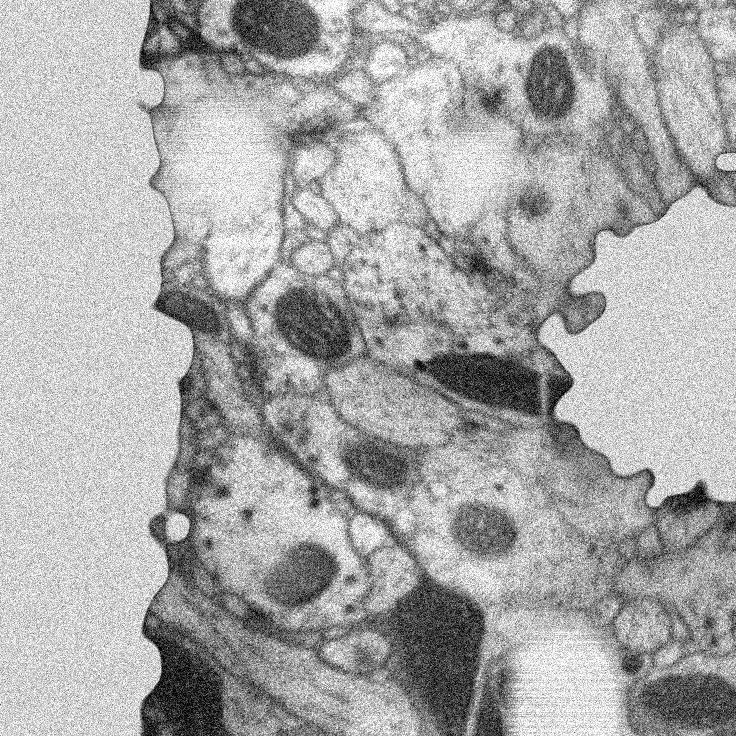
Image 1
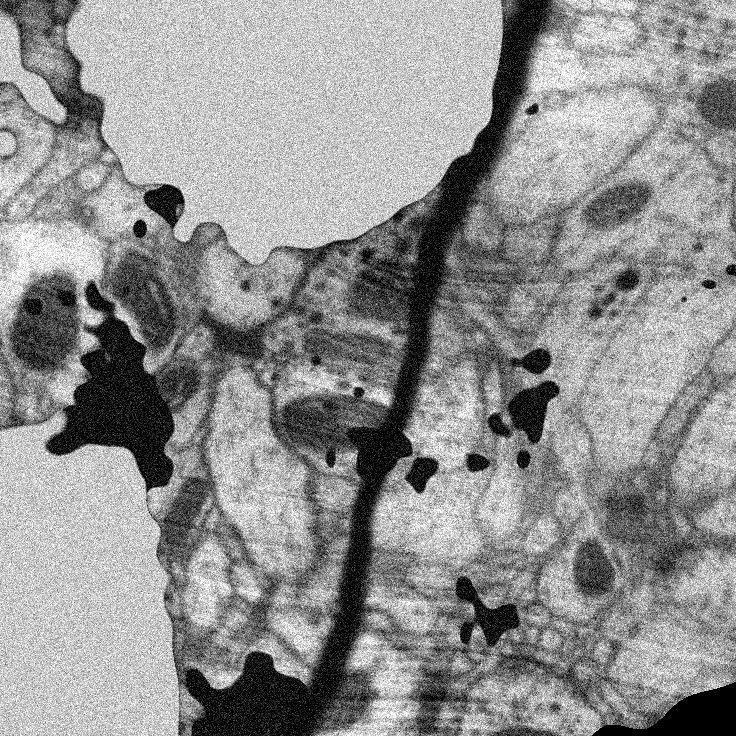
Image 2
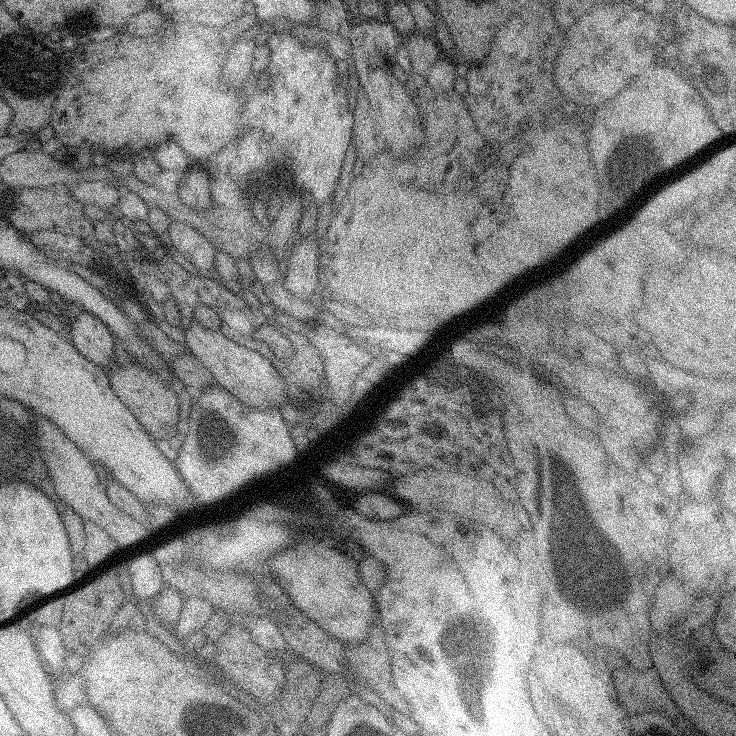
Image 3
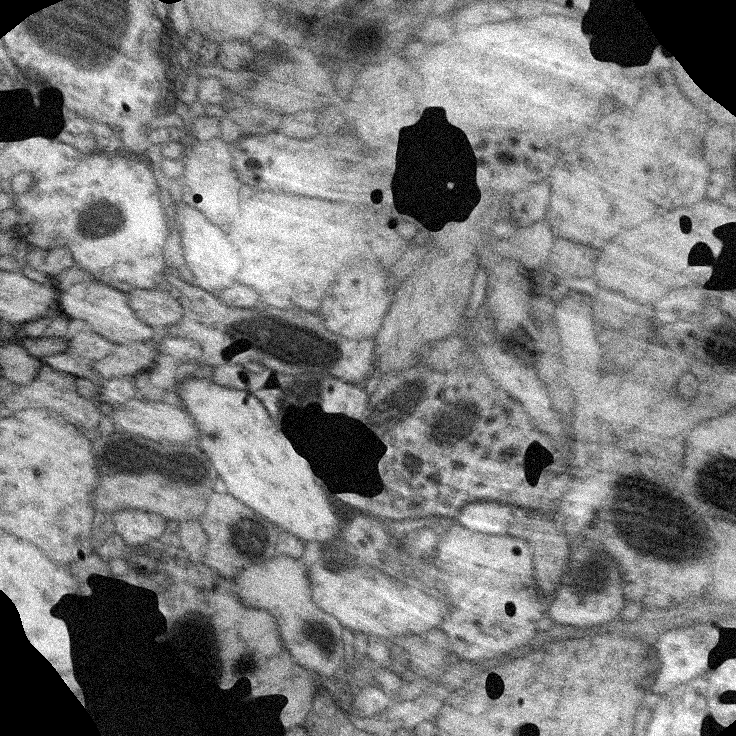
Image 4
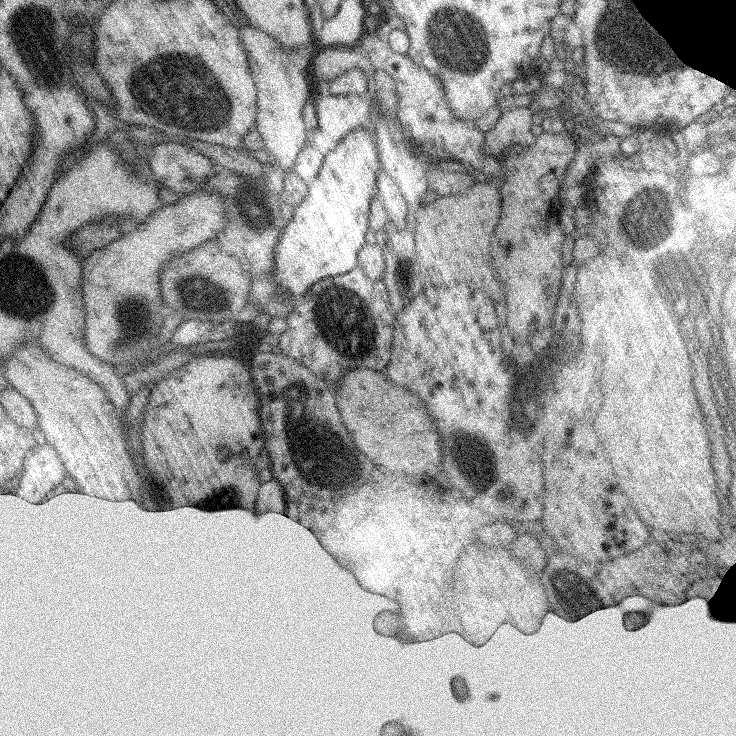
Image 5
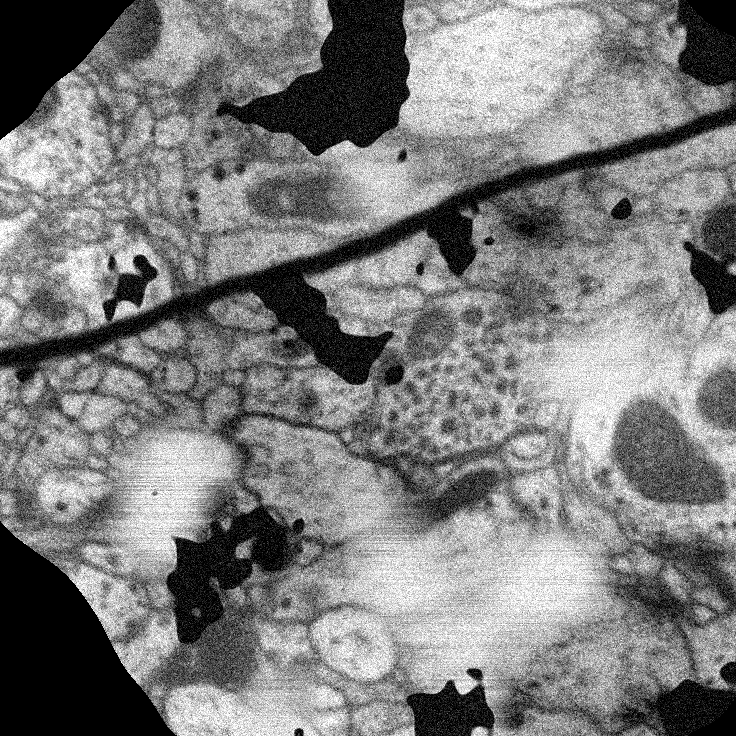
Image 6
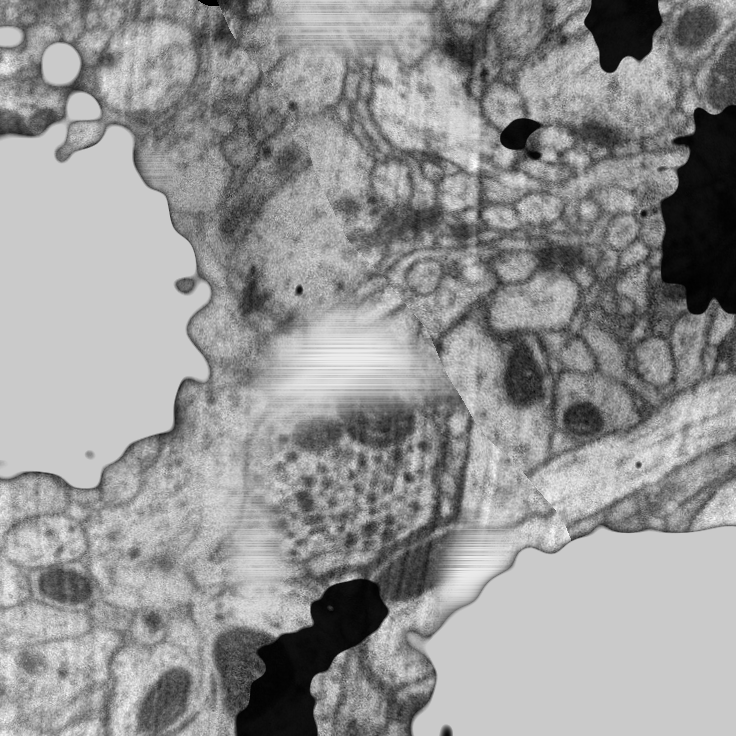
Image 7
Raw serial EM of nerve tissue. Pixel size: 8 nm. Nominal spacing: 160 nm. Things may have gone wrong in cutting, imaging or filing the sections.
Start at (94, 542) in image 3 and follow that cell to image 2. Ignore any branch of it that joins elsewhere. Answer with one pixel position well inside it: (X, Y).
(78, 141)

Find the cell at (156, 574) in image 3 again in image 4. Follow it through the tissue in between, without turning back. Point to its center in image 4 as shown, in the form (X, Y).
(313, 639)

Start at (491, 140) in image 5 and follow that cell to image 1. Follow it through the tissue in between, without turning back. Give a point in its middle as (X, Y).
(386, 63)

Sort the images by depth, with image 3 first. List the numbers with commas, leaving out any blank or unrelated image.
3, 7, 6, 4, 2, 5, 1

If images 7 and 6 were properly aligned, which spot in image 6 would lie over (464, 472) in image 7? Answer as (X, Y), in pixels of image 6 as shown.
(386, 458)

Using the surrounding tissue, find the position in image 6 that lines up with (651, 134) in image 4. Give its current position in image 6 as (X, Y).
(618, 103)

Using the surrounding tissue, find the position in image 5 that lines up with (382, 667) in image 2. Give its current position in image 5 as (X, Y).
(490, 102)

